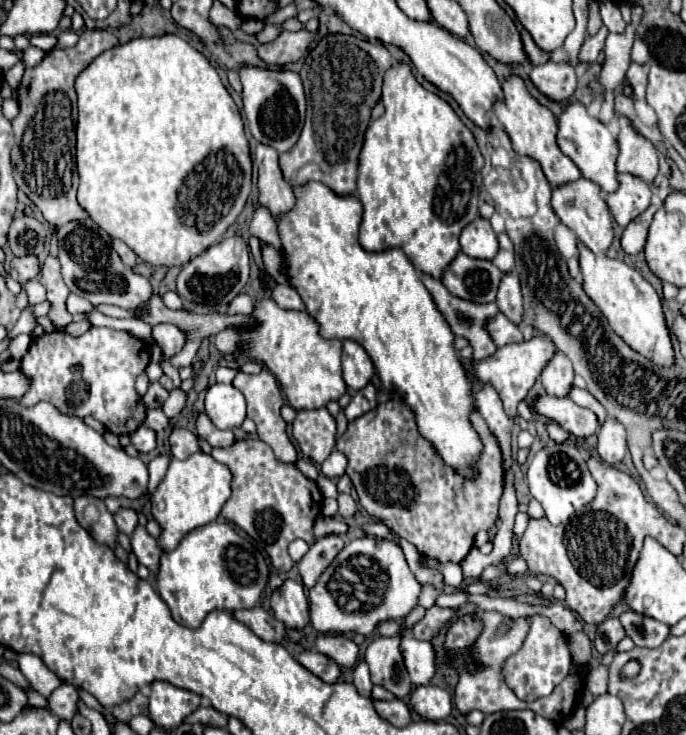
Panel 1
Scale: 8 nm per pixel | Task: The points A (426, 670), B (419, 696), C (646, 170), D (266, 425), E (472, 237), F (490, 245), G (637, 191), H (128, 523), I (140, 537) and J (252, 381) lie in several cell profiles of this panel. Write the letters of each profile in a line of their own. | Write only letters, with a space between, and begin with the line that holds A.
A
B
C
D J
E F
G
H
I

